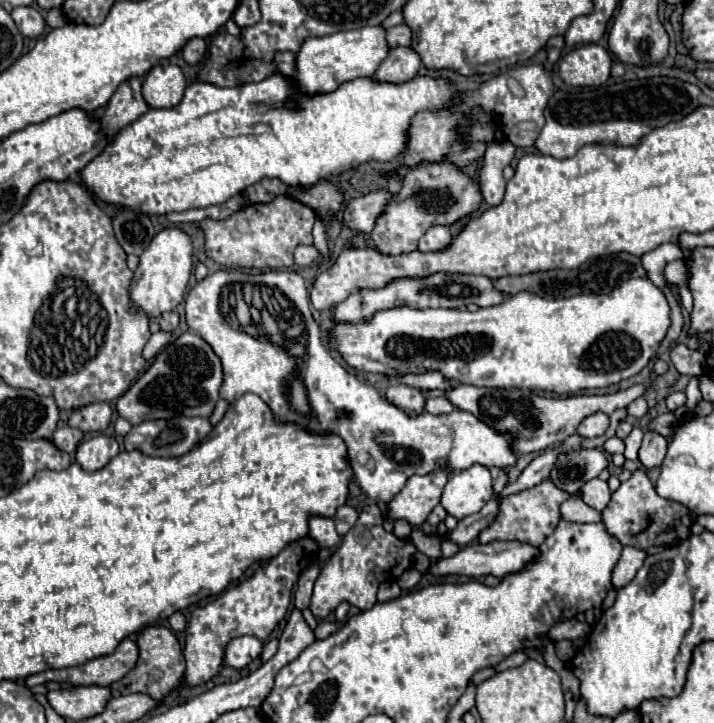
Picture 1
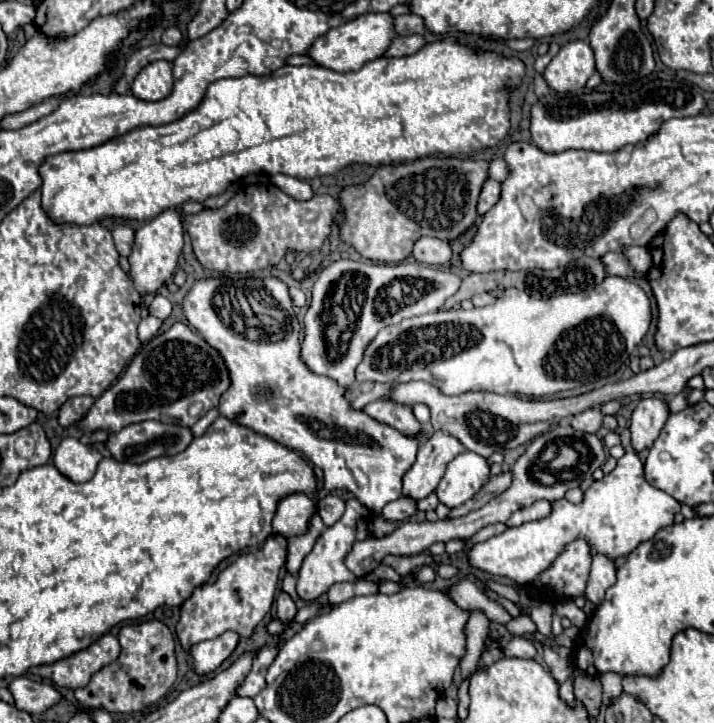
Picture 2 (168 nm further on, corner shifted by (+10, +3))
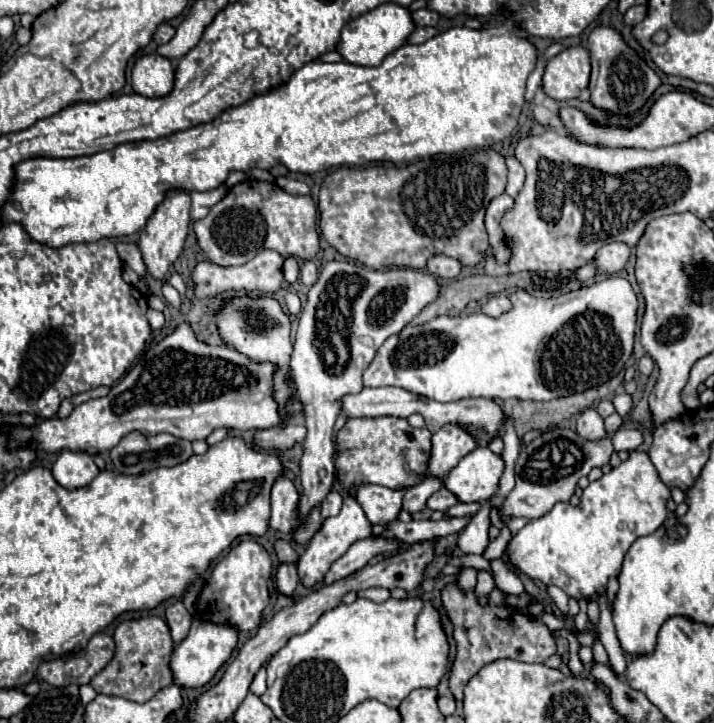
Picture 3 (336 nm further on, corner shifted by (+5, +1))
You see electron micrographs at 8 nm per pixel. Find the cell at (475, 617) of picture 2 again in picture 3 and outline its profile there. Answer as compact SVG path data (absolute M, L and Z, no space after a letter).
M479 572L479 576L477 576L477 588L475 588L475 594L477 594L477 600L481 602L481 604L487 604L489 602L489 594L493 592L497 588L497 584L495 584L495 580L493 580L493 576L489 574L489 572Z

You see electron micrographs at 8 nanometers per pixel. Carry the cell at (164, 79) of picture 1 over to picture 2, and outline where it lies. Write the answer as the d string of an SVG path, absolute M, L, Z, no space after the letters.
M156 60L146 64L132 82L132 94L140 100L162 100L172 92L172 64Z

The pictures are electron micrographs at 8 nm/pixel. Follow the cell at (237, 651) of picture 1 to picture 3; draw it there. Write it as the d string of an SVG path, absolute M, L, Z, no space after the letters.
M197 616L191 622L189 636L175 646L171 658L171 670L175 674L175 684L185 688L199 688L205 686L215 672L227 662L231 652L237 646L237 632L231 626L219 626L213 622L203 622Z

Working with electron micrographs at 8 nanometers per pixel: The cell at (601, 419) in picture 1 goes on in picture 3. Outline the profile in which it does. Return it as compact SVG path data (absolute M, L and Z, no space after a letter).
M587 408L579 418L577 418L577 434L585 440L599 440L605 438L605 426L603 418L595 408Z

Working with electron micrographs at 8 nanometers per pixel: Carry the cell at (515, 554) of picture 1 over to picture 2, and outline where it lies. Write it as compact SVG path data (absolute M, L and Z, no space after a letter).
M626 452L610 474L590 484L580 504L572 504L564 498L556 500L552 502L550 516L526 522L518 528L508 528L482 544L474 544L468 560L472 566L492 576L508 576L516 584L532 584L554 564L568 542L586 540L592 556L604 554L606 558L616 560L630 554L640 542L650 540L658 528L670 526L676 512L680 512L680 504L664 490L648 484L638 454Z

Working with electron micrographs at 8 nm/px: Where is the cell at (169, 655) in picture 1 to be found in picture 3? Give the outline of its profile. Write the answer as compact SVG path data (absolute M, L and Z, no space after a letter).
M147 616L139 620L123 620L115 628L113 638L117 644L113 660L99 674L95 674L95 678L91 678L91 686L95 688L95 692L121 696L125 700L143 704L143 702L149 702L159 690L173 684L171 654L173 654L175 642L171 638L171 632L165 620L157 616Z

